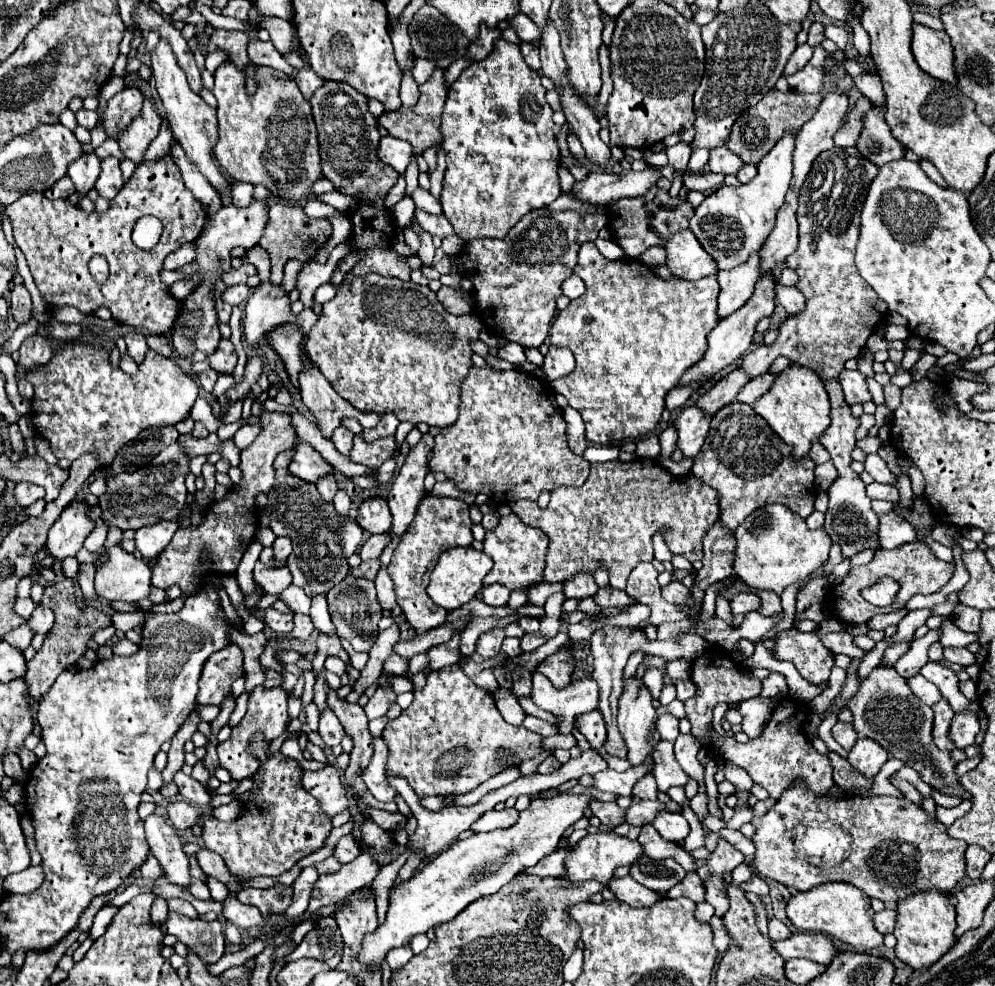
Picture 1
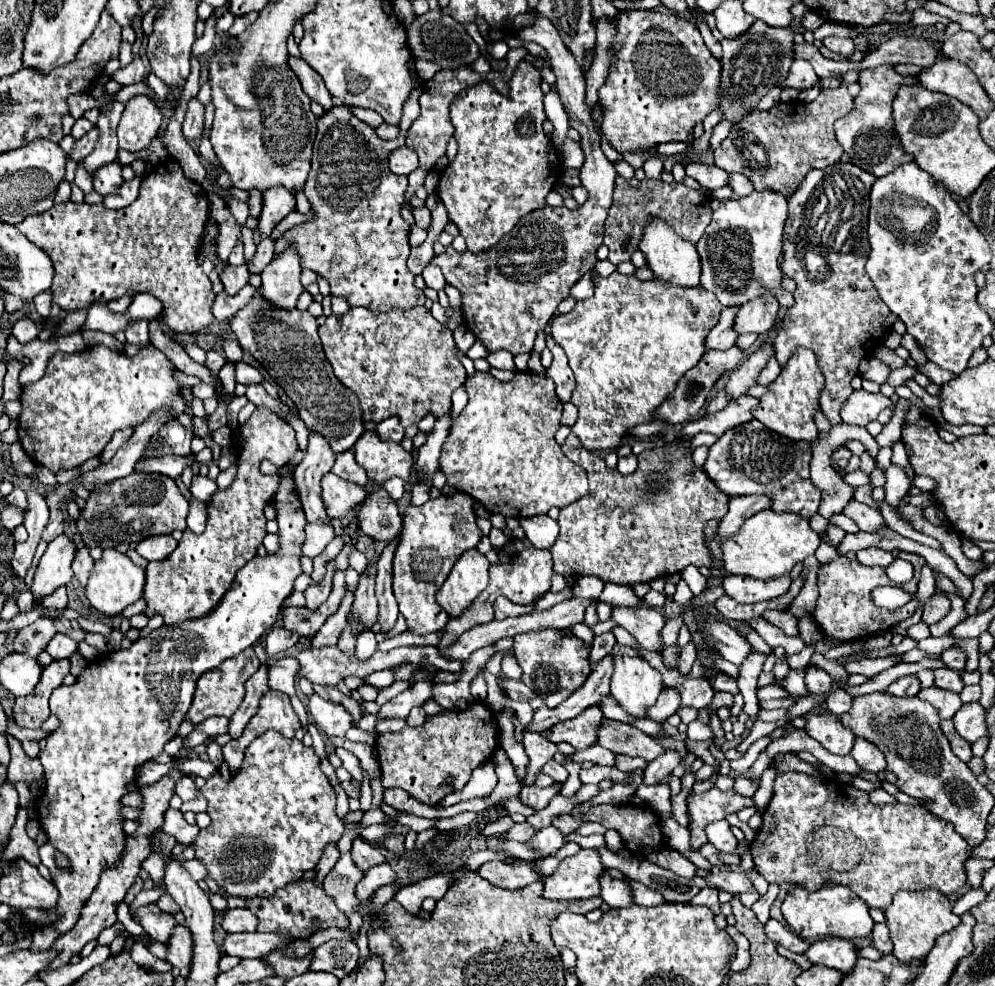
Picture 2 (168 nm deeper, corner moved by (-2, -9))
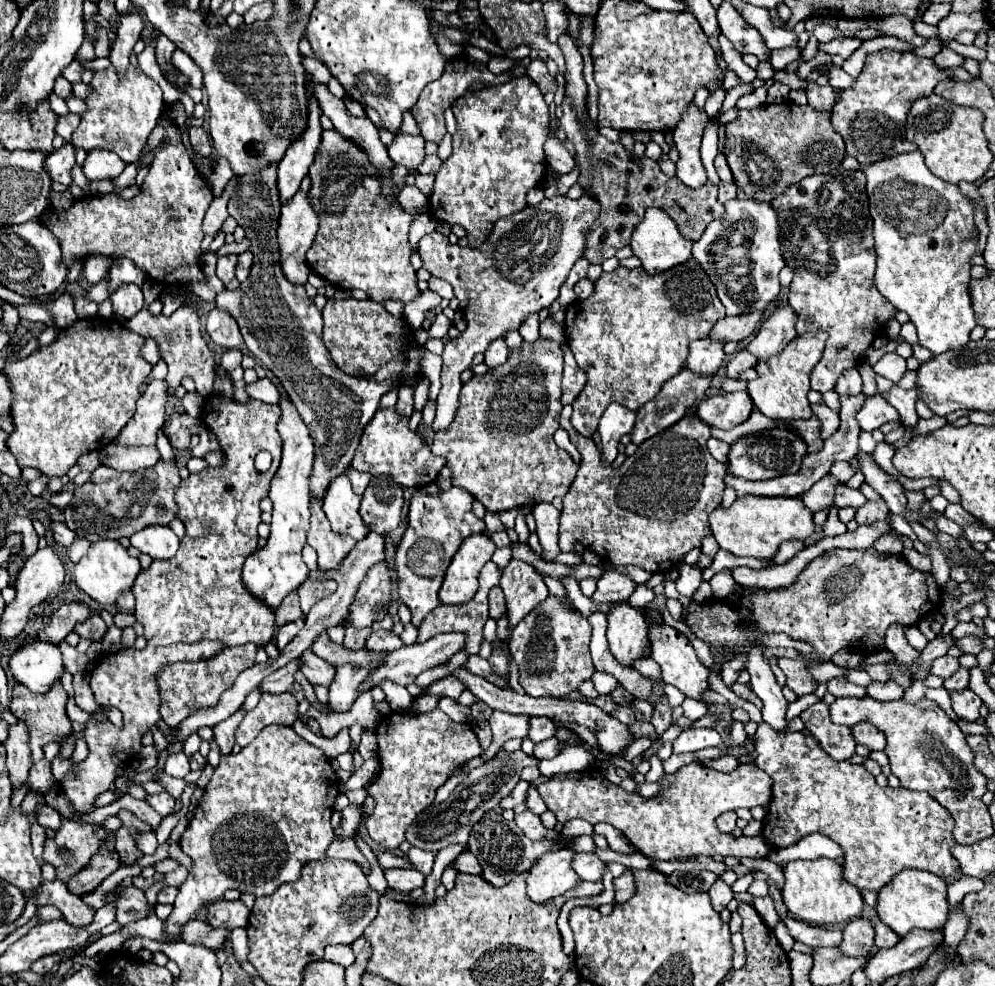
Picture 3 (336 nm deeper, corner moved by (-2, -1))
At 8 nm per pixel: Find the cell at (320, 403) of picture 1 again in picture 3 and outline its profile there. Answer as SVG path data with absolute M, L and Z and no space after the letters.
M311 498L311 528L307 532L307 544L317 552L317 564L325 570L335 570L339 562L345 558L345 554L357 544L355 540L335 534L331 530L331 524L327 522L327 516L323 514L323 500L315 502Z

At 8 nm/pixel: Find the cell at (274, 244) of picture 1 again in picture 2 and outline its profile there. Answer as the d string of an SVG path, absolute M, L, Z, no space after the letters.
M415 92L409 102L404 104L400 120L400 134L397 142L383 142L373 128L351 116L347 106L335 106L335 110L329 110L323 114L323 118L317 122L317 138L313 144L313 166L309 172L309 178L303 186L303 192L313 208L313 218L303 224L291 228L283 234L281 240L275 242L275 252L283 250L287 242L295 244L301 256L301 266L313 270L315 274L323 276L331 286L331 296L343 296L349 300L351 306L365 306L375 312L389 312L393 308L399 310L411 310L415 306L425 304L425 294L415 288L413 274L407 268L409 258L409 232L411 226L403 220L401 208L405 206L405 190L407 190L407 178L397 176L389 170L387 156L405 144L407 130L419 116L419 94Z

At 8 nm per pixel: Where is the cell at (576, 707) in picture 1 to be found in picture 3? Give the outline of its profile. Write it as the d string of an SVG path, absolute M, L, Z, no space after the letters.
M471 656L465 666L467 666L473 674L479 674L479 676L483 676L483 678L493 678L493 676L497 676L495 670L493 670L493 666L491 666L487 660L479 658L479 656Z

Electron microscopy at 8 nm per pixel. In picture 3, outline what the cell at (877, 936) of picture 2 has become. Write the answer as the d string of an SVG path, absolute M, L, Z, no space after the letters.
M875 920L875 946L877 948L893 948L899 942L899 936L885 926L881 920Z

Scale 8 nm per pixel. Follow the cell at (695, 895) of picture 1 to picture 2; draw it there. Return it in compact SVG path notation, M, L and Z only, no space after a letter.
M703 888L693 900L691 900L691 904L703 904L703 906L707 906L707 908L711 908L715 914L719 914L719 910L717 910L717 896L719 896L719 890L715 890L715 888Z

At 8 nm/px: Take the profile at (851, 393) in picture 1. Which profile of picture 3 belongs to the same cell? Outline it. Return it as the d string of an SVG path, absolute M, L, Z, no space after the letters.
M881 394L865 396L865 402L857 412L857 422L861 430L867 430L867 432L871 432L873 428L881 428L881 424L891 422L895 418L899 418L897 410Z

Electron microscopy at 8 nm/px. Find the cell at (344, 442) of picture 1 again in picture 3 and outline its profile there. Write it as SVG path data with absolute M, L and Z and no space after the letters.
M351 466L345 470L345 476L351 480L351 486L353 486L355 494L363 494L365 488L367 488L367 484L369 484L369 480L371 480L371 474L367 474L367 472L355 472Z

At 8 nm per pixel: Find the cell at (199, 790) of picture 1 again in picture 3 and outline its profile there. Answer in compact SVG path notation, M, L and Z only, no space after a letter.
M179 752L179 754L169 754L169 758L167 758L167 762L165 762L165 772L169 774L169 776L173 776L173 778L185 778L187 774L189 774L189 760L187 760L187 756L183 754L183 752Z

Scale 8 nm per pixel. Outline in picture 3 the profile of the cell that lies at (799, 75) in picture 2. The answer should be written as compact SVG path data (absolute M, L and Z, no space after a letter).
M807 82L807 98L813 108L829 110L833 106L833 88L831 86L817 86L817 82Z

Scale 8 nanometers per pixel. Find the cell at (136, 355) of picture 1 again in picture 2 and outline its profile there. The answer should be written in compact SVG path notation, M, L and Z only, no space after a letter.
M131 320L129 326L125 328L125 336L129 344L147 344L147 320Z

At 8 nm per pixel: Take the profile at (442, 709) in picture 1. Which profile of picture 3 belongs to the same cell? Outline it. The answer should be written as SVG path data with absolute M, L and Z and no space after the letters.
M439 708L421 716L399 712L383 716L377 726L377 742L381 770L377 780L367 788L377 802L375 812L367 820L367 832L383 848L397 850L405 842L407 826L411 826L417 814L433 802L435 790L443 786L459 766L479 756L483 750L471 724L457 724Z

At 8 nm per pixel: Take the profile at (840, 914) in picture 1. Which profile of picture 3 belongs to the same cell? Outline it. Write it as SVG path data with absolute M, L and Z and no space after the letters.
M829 858L817 860L795 860L787 862L783 868L785 886L783 886L783 902L787 910L803 922L813 926L833 926L833 924L847 924L855 918L861 918L865 900L855 886L843 880L841 866Z

